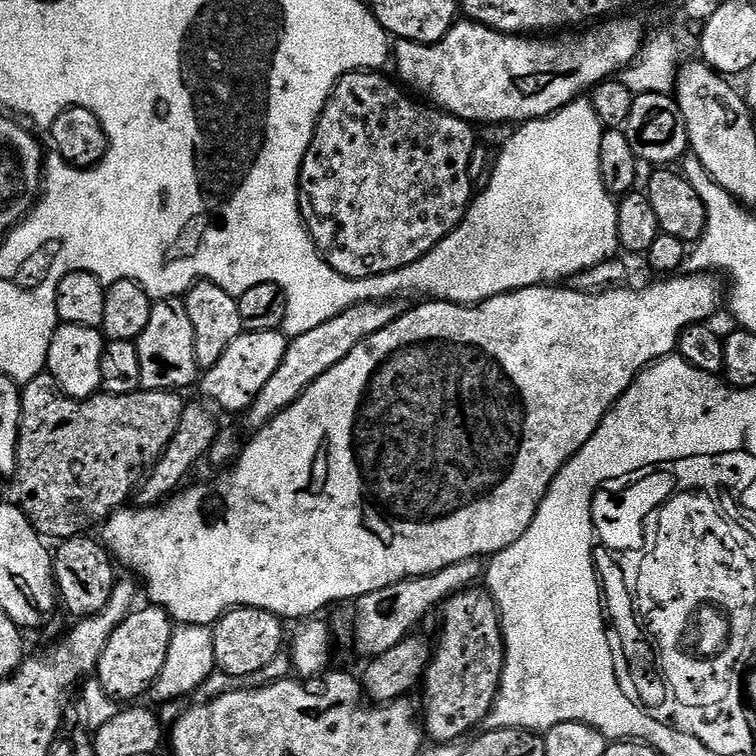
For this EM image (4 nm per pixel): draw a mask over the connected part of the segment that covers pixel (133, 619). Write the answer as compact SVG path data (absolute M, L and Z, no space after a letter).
M155 606L137 607L130 615L110 634L110 642L106 642L106 650L102 650L102 658L98 662L94 676L100 680L106 692L110 694L117 702L136 702L153 691L153 685L156 683L159 674L162 672L162 666L166 663L166 656L169 653L171 636L174 629L174 621L169 616L165 608Z

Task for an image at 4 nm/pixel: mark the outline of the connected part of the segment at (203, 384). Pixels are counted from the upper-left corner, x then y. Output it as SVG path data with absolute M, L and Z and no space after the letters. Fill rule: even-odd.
M244 331L241 336L234 338L234 342L230 342L226 354L222 354L222 358L218 358L218 362L214 362L214 366L203 373L198 384L198 388L204 391L203 399L211 402L217 409L247 413L254 398L258 398L258 390L262 390L262 386L266 386L267 380L274 375L274 370L278 370L278 365L288 349L288 342L289 337L283 331Z

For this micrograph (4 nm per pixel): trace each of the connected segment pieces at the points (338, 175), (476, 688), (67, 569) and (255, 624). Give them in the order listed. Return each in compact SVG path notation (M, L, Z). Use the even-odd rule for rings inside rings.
M361 70L346 74L339 80L336 89L332 91L322 110L320 120L312 135L312 141L300 167L300 216L304 219L304 225L308 227L308 232L316 244L316 251L319 252L320 257L335 272L346 278L370 278L378 274L390 274L402 270L402 266L410 266L410 262L418 262L418 258L422 258L430 250L434 250L434 246L438 246L438 242L446 239L464 221L468 205L474 199L474 183L470 178L470 164L471 156L478 146L478 140L472 133L473 125L469 121L459 120L457 116L451 116L450 113L435 106L429 106L419 99L411 100L407 96L409 93L395 79L387 80L386 77L380 75L384 74L376 70Z
M480 586L466 588L445 600L439 616L440 637L434 640L432 661L422 679L422 727L429 741L452 744L475 733L494 706L504 673L504 635L498 606Z
M91 535L71 536L68 540L59 541L52 562L52 573L56 576L56 590L59 599L68 607L72 618L93 616L106 610L110 596L118 579L118 568L114 557L99 539L91 540Z
M236 608L232 612L227 612L222 619L217 620L212 628L214 642L214 658L216 659L216 668L223 672L226 676L233 678L250 678L258 670L262 670L266 666L270 666L270 662L274 662L276 656L281 655L283 646L286 644L286 636L284 640L284 628L280 617L270 614L266 610L258 610L257 608Z

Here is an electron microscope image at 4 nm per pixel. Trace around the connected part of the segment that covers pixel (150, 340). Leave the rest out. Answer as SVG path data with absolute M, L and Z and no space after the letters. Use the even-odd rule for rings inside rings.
M169 298L155 301L150 310L150 320L134 343L138 350L138 362L142 370L141 389L149 392L175 392L185 390L184 388L190 387L192 383L193 387L197 383L202 369L198 366L198 358L194 352L194 325L190 322L188 305L183 299Z

